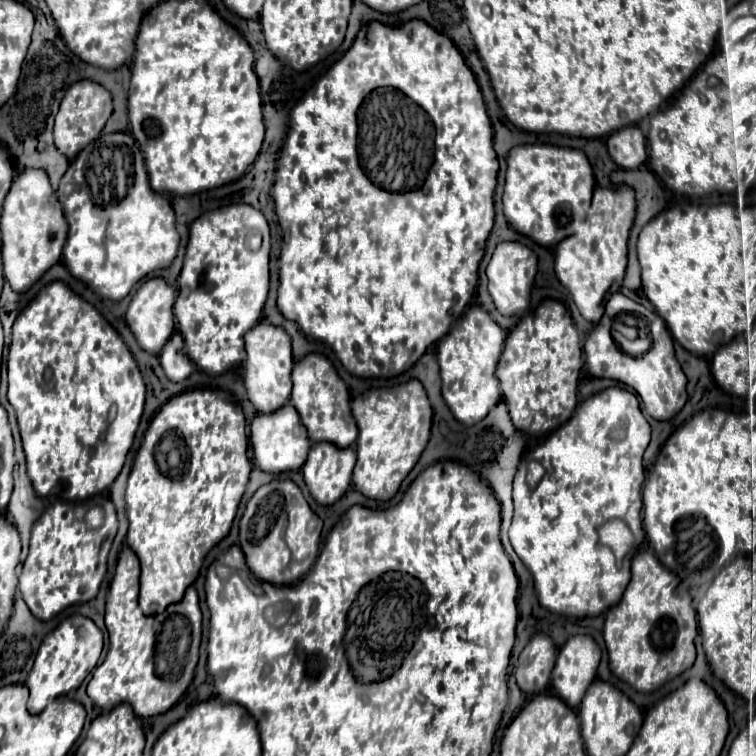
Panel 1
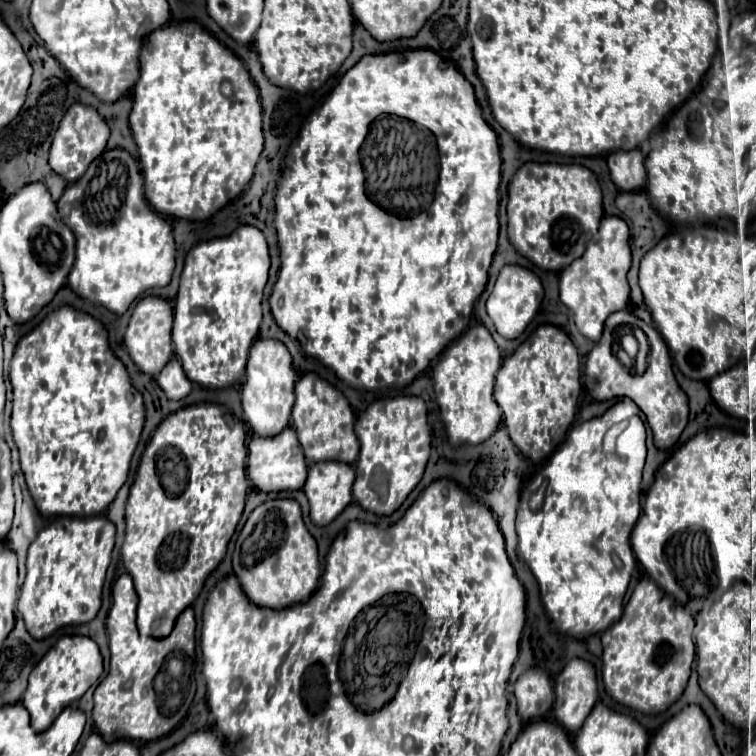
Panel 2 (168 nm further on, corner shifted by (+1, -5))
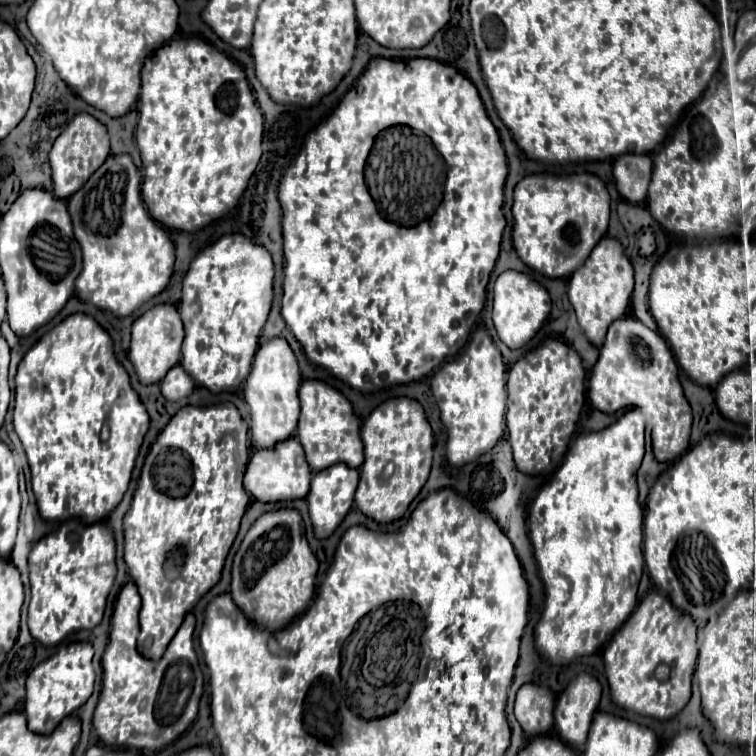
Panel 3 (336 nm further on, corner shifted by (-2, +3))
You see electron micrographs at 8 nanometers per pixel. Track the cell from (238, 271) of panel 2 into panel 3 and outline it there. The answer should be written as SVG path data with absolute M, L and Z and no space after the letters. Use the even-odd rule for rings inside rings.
M242 233L224 235L192 259L178 311L186 333L180 365L194 381L218 393L240 387L248 377L272 303L272 277L268 249Z

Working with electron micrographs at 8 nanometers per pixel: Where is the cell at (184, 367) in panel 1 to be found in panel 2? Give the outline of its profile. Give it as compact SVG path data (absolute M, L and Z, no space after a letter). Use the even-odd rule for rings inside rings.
M175 357L173 361L169 361L169 365L165 365L161 375L157 377L157 383L163 389L163 393L167 395L167 399L171 401L181 401L191 391L191 381L185 377L181 363Z

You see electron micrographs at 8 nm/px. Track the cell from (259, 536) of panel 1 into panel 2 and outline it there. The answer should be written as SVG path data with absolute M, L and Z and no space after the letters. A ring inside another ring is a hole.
M273 499L259 505L247 519L245 527L239 533L237 547L233 553L233 575L241 581L241 589L253 605L269 607L269 609L285 609L295 603L307 601L311 597L311 579L319 579L319 559L317 559L317 543L305 529L299 503L293 499Z

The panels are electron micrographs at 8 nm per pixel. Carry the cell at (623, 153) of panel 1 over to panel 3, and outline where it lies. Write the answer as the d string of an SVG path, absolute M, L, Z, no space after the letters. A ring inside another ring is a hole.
M624 153L614 161L614 179L620 195L626 201L644 203L648 181L652 173L652 159L650 155L638 153Z

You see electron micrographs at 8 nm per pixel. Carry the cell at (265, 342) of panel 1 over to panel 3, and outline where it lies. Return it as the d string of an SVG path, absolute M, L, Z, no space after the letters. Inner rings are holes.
M274 337L270 341L260 343L252 363L252 371L244 385L244 399L250 407L250 417L252 417L250 433L252 433L254 447L266 449L294 435L298 413L300 413L300 403L298 403L300 381L302 377L300 377L298 361L290 345L282 337Z

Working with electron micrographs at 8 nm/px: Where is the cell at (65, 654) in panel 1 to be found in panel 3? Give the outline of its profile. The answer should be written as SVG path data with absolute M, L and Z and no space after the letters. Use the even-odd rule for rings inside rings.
M70 643L60 647L58 653L32 669L26 681L26 701L24 713L28 717L28 727L34 733L52 733L56 725L70 713L74 713L92 695L94 687L94 667L92 667L94 647L90 643Z

